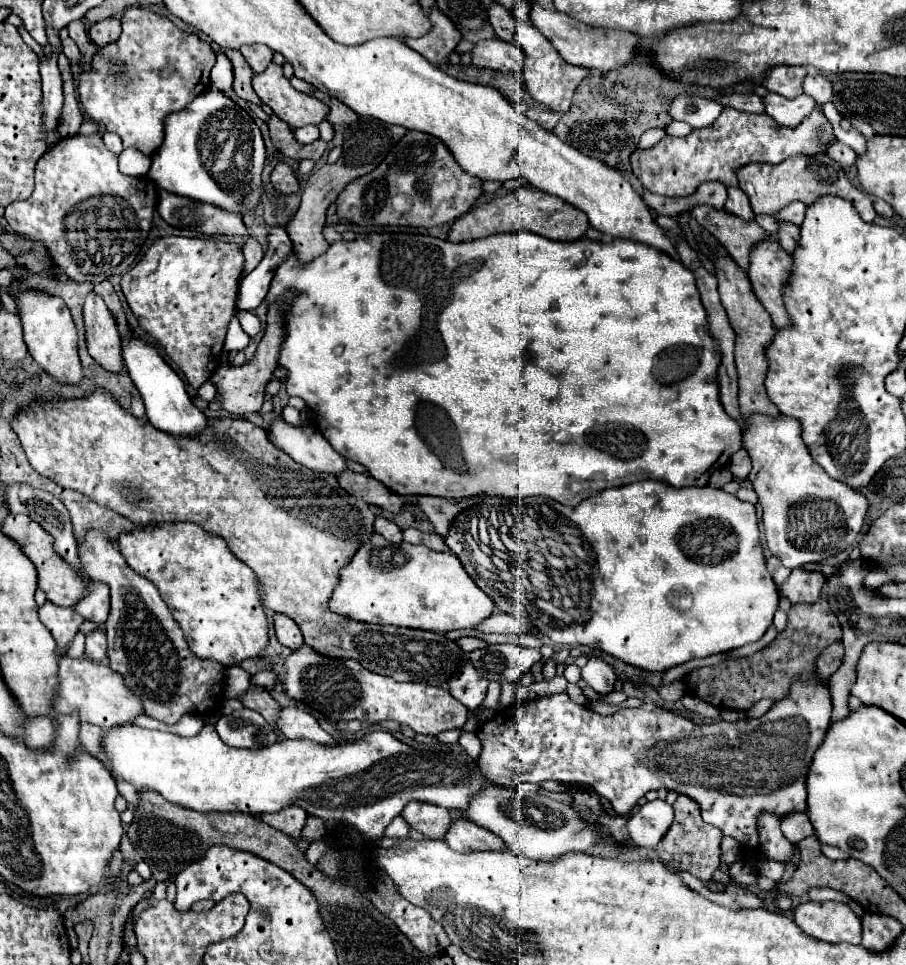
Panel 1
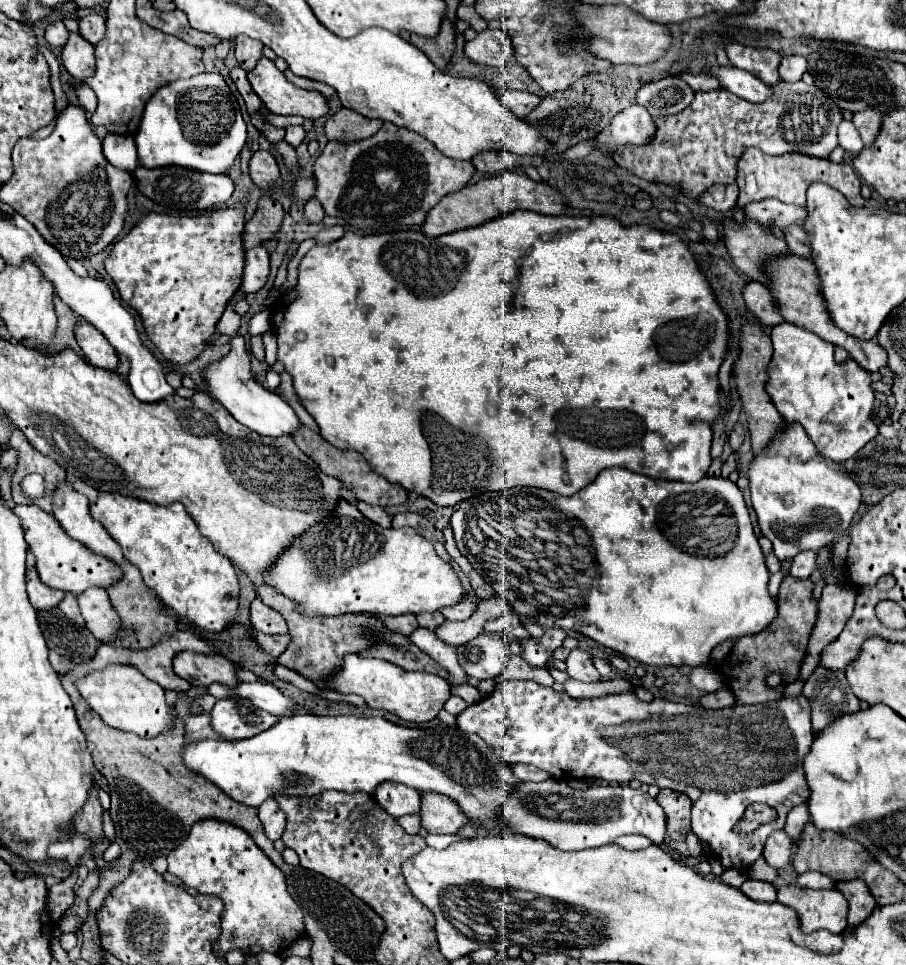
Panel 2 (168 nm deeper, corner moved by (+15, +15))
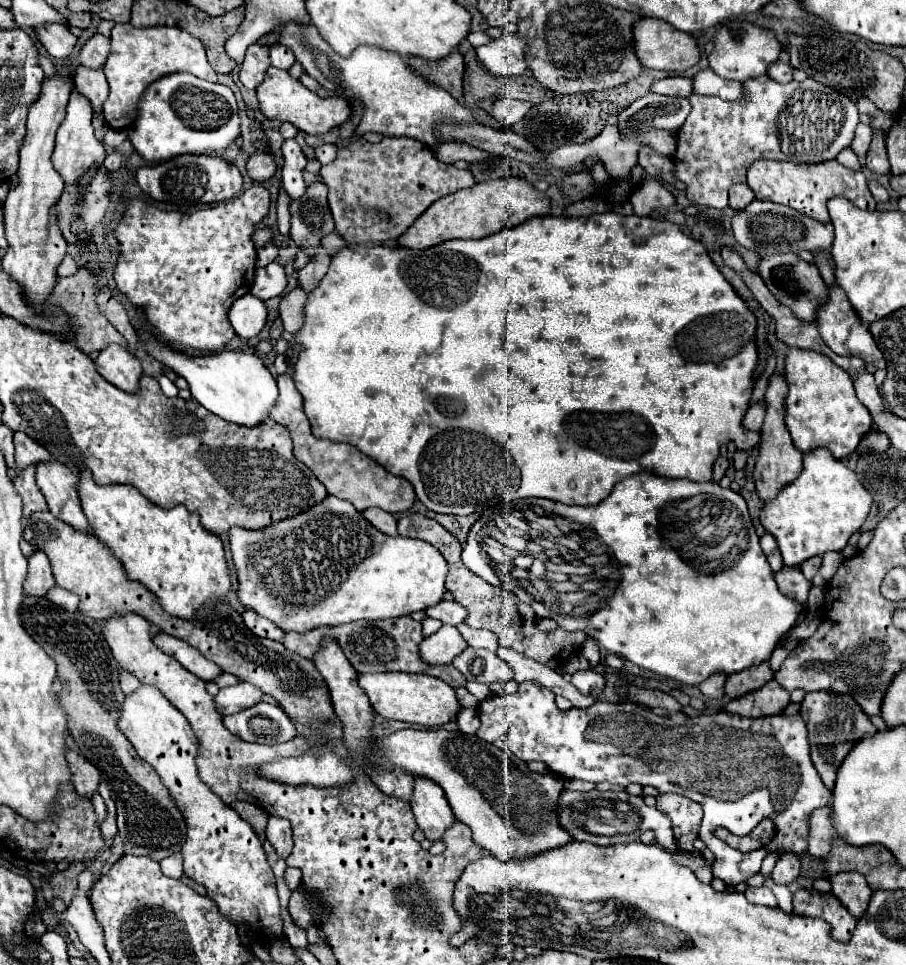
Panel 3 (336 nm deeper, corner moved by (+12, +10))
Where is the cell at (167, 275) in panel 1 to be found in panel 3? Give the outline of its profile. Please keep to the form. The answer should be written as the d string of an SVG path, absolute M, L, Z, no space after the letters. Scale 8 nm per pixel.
M252 185L232 201L218 203L214 207L199 207L191 213L162 211L142 199L130 199L128 207L118 221L114 235L120 245L120 257L114 267L114 279L118 289L128 299L142 307L148 321L158 329L162 339L180 351L204 351L216 353L236 335L228 321L230 305L246 295L254 283L256 247L252 235L256 225L268 215L270 193L262 185Z

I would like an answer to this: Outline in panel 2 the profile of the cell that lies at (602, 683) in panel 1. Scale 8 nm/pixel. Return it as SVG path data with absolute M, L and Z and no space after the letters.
M579 648L571 650L565 664L567 664L567 674L573 680L581 680L581 682L597 682L597 680L601 680L599 672L593 666L591 654L585 652L585 650L579 650Z

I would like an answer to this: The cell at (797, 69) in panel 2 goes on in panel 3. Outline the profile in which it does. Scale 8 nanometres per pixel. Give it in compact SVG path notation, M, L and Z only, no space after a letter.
M774 61L774 65L768 67L766 75L772 77L774 81L778 81L778 83L790 83L792 81L792 65L782 63L782 61Z

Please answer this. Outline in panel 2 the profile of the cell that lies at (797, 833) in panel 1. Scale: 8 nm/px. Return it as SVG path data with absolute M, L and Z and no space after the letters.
M801 804L801 806L795 806L789 810L787 814L787 822L785 822L785 834L791 836L791 840L797 840L801 836L801 828L805 826L805 822L809 820L809 810L807 810L807 804Z

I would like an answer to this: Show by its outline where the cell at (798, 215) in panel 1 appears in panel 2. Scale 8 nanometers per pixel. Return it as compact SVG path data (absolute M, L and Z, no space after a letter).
M765 198L761 202L747 204L745 214L749 218L757 218L757 222L775 230L773 234L777 234L777 236L781 236L779 230L787 228L789 224L803 224L803 220L805 220L805 208L785 204L775 198Z

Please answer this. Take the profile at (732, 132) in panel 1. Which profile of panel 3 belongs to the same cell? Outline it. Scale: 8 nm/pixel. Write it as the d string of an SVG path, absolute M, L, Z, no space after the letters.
M760 75L756 79L748 79L742 83L744 85L744 95L736 101L722 101L720 97L688 97L690 103L692 103L692 111L686 119L686 123L682 125L682 129L678 131L678 151L674 153L674 163L676 163L676 175L680 181L686 183L686 195L688 199L694 203L694 205L706 205L706 207L716 207L716 209L724 209L728 205L728 189L734 185L734 183L746 183L746 171L748 167L756 161L756 159L776 159L776 161L792 161L792 163L822 163L822 161L828 161L828 159L834 159L842 149L850 147L852 139L854 139L854 129L856 125L860 123L860 113L858 113L858 107L852 99L848 99L846 95L838 93L836 89L832 87L826 87L826 85L820 85L818 81L814 79L806 79L806 81L790 81L788 85L782 85L782 83L776 83L772 81L768 75Z

